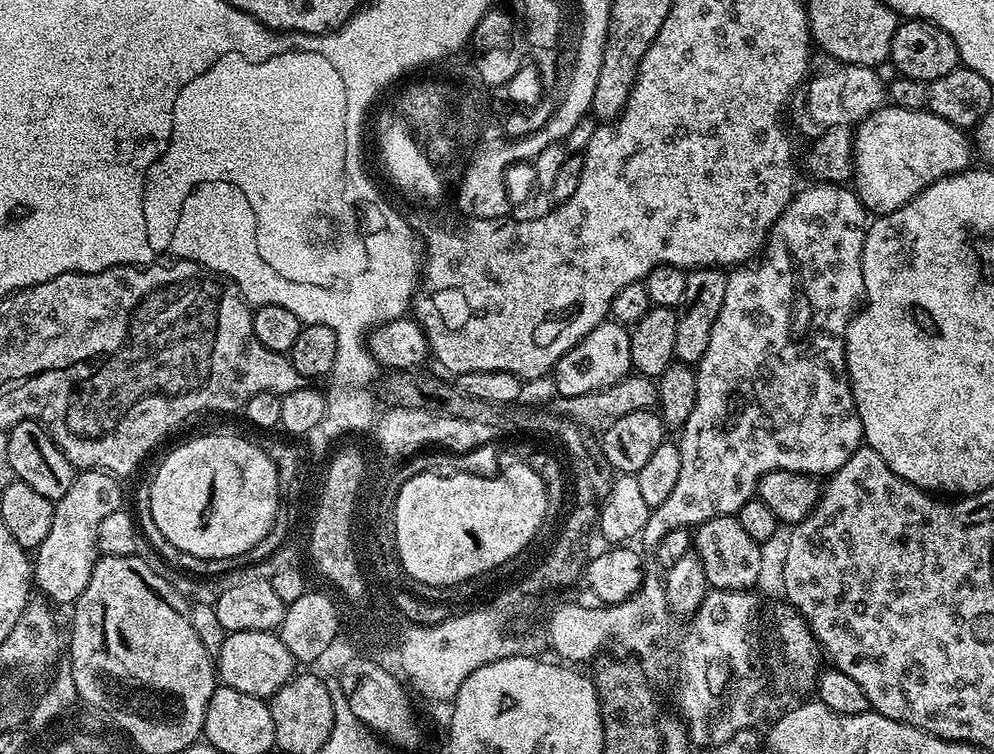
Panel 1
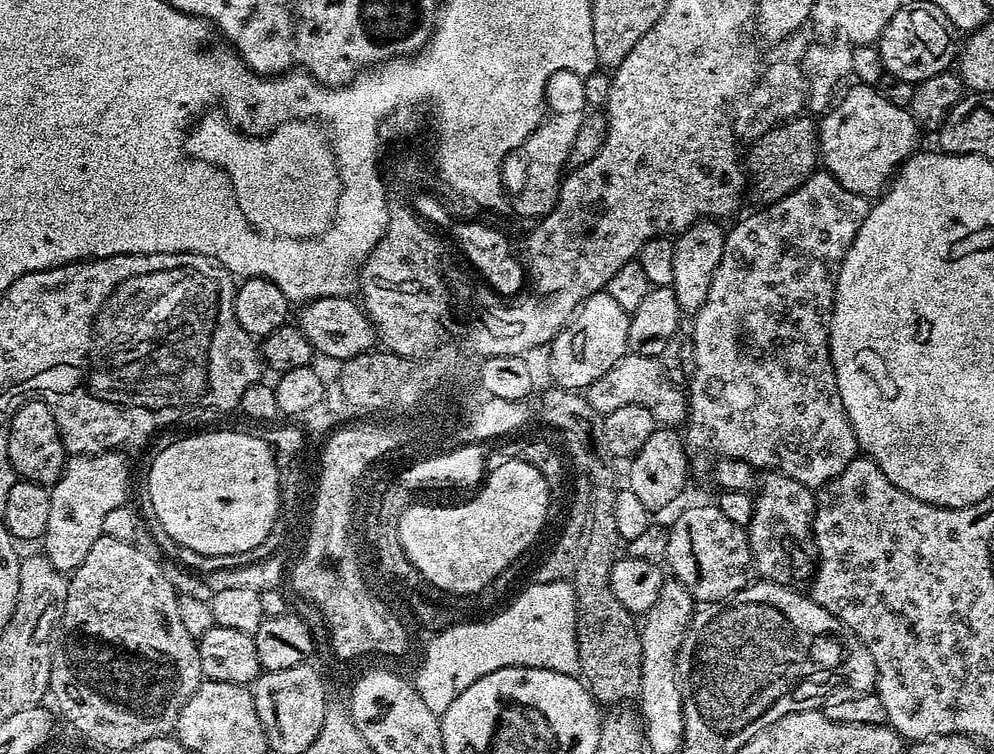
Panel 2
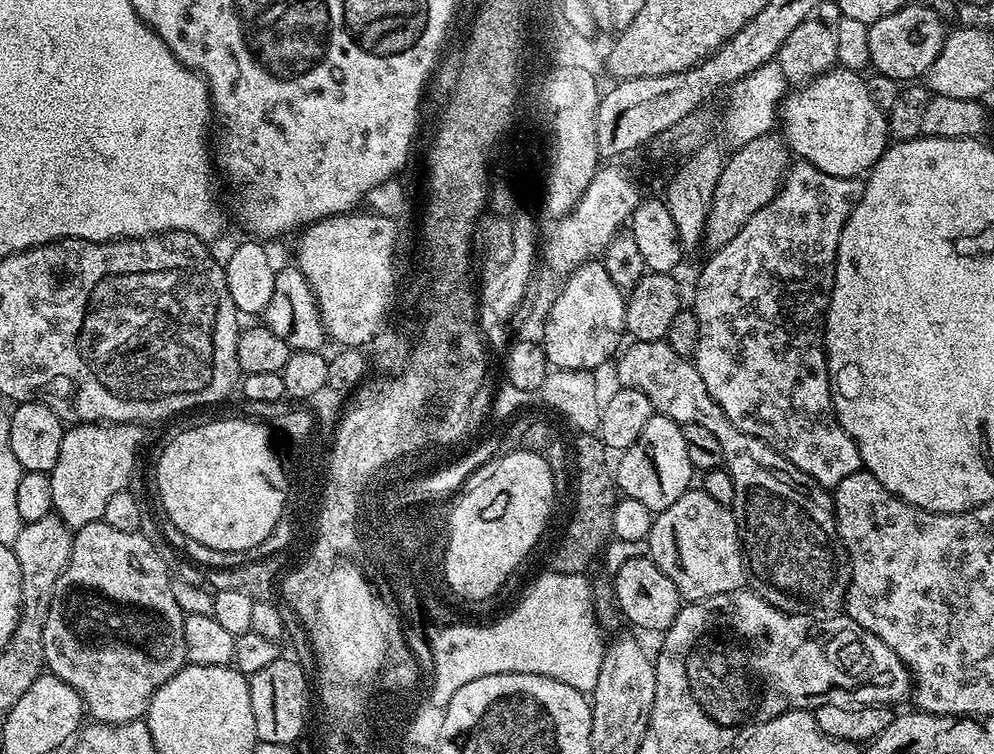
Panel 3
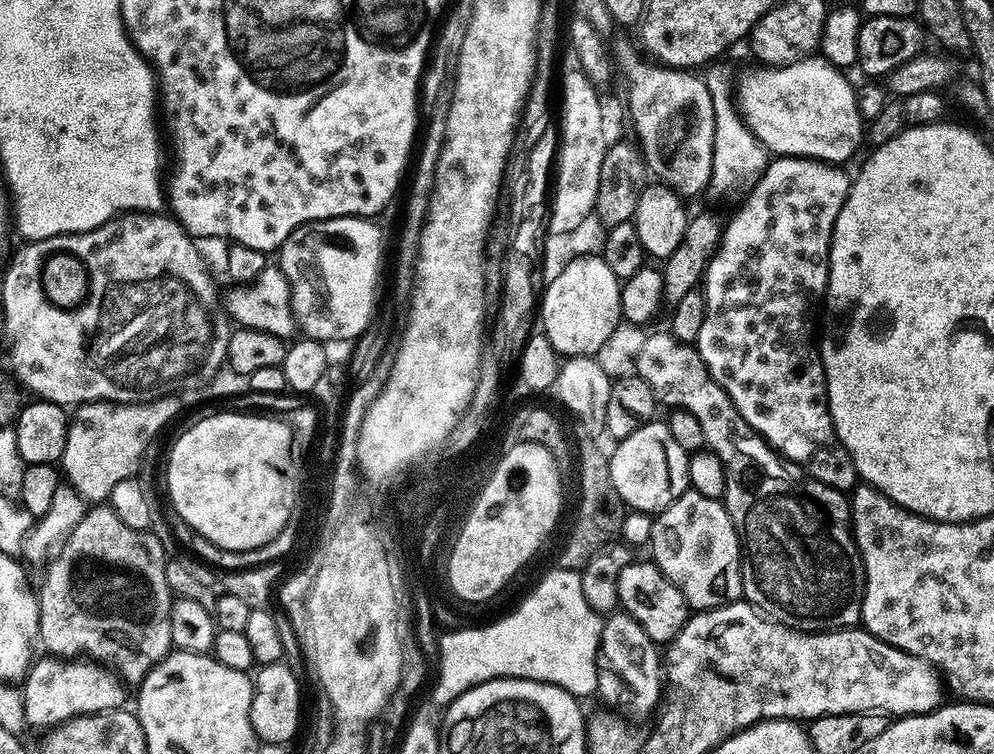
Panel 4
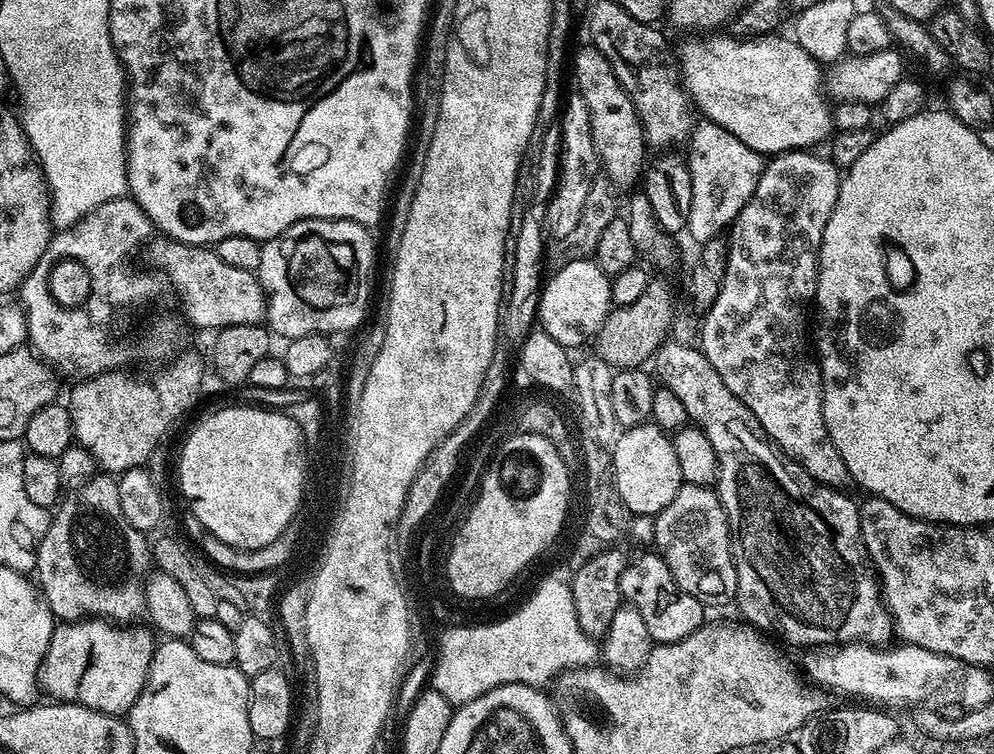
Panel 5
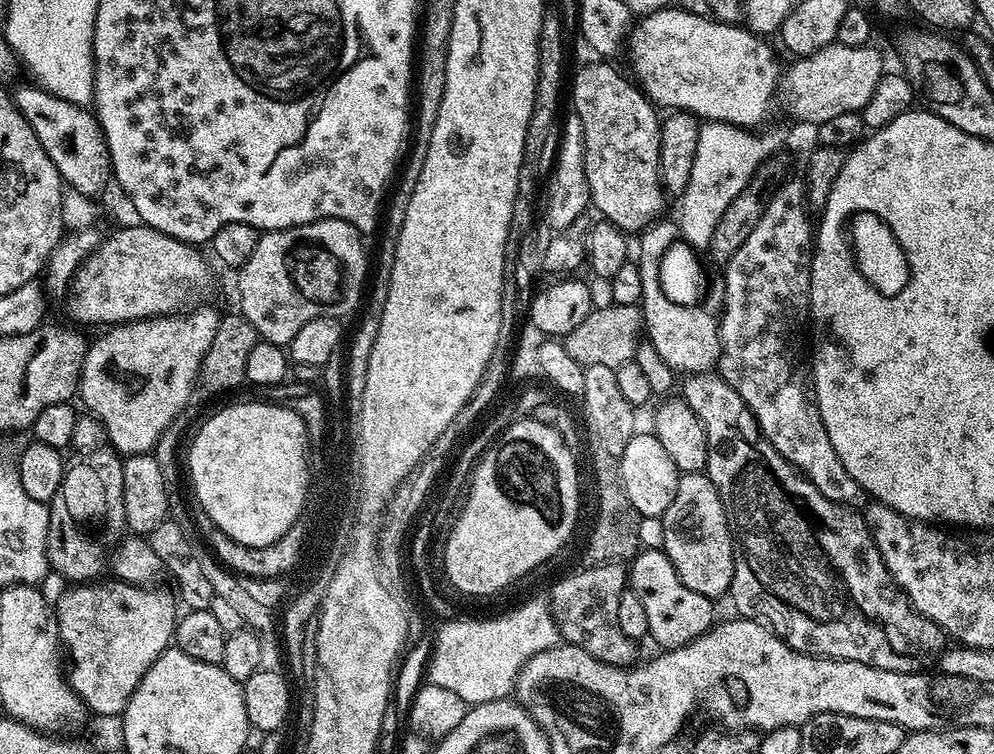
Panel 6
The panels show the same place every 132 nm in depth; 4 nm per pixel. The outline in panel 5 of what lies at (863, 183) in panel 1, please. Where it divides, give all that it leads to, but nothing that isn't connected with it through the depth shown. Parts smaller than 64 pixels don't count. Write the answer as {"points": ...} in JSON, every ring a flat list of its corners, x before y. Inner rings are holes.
{"points":[[720,34,709,35,712,36,709,40,686,41,680,48,680,60,678,56,678,72,682,77,682,87,688,93,689,101,695,105,701,117,712,120,718,126,730,130,730,134,734,134,734,138,738,138,738,142,746,142,746,146,750,146,750,150,761,154,779,154,793,150,808,150,816,146,812,144,818,143,819,140,825,139,824,141,827,141,833,135,832,114,829,105,824,105,826,96,822,91,821,65,810,54,806,54,806,50,802,50,802,46,797,44,795,39,788,37,787,40,784,36,776,36,777,34,768,34,763,38,737,38,732,34,728,34,728,36,716,35]]}

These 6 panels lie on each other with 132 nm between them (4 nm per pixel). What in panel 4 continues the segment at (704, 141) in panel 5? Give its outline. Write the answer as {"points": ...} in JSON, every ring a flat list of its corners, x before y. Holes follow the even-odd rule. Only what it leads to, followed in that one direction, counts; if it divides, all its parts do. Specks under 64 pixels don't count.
{"points":[[713,67,713,72,706,76,714,102,714,158,706,192,716,200,724,200,727,196,740,198,751,192,752,187,760,181,760,175,768,168,770,153,744,124,744,117,740,115,734,103,734,84,733,81,727,80,727,70,715,68]]}

